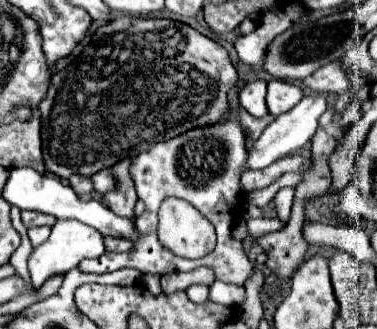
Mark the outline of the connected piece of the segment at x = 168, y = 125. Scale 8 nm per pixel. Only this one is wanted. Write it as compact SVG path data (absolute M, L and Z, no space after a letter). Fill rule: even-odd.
M121 16L113 24L101 26L81 56L51 78L47 94L37 106L41 112L45 168L59 178L73 174L93 176L103 168L115 166L119 160L133 158L153 144L171 140L191 128L221 124L231 114L229 90L237 80L227 50L191 26L175 20Z

